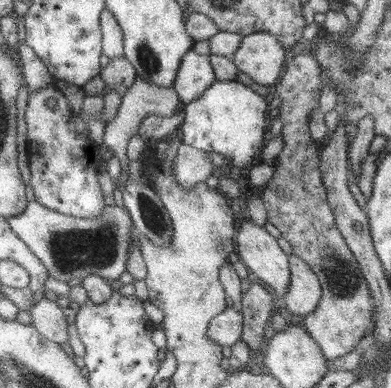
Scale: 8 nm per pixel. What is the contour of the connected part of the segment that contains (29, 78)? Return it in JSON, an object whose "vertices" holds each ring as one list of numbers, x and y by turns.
{"vertices":[[26,43,18,44,16,50,23,63,23,78,29,95,54,84,54,77,48,72,46,65]]}

